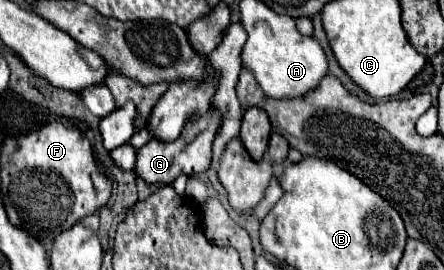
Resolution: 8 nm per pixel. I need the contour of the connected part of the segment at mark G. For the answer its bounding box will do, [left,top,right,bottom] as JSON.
[135,111,219,185]

